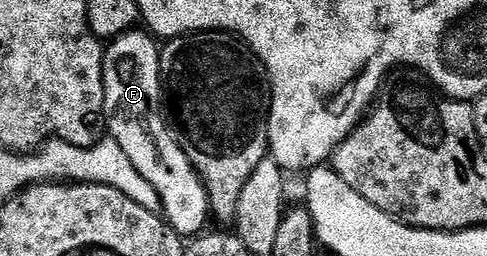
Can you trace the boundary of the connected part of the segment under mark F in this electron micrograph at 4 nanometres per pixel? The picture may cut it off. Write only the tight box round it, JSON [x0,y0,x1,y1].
[103,29,211,237]

